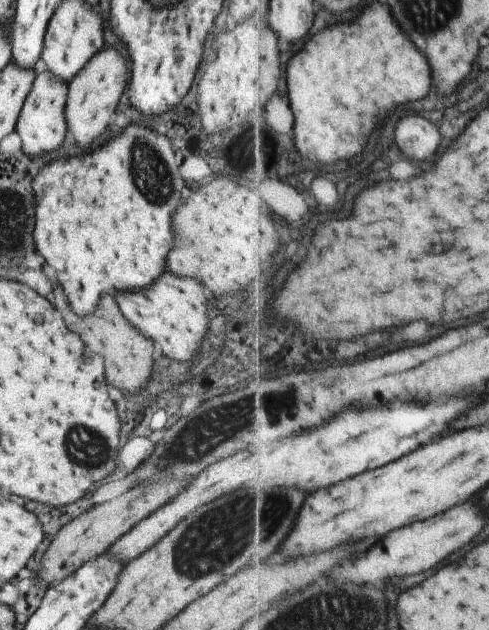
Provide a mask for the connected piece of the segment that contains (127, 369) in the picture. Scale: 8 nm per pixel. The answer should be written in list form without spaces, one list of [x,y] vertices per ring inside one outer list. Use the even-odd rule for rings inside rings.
[[[59,285],[53,287],[53,303],[55,303],[57,311],[61,313],[67,329],[87,329],[87,331],[81,333],[81,341],[85,345],[85,351],[89,349],[89,353],[95,353],[95,355],[101,357],[103,367],[105,367],[107,383],[111,383],[111,385],[127,391],[127,393],[139,391],[145,385],[147,375],[151,371],[153,343],[149,339],[145,339],[138,329],[133,327],[119,313],[111,295],[100,295],[100,297],[97,309],[93,309],[93,313],[89,313],[85,317],[77,317],[77,315],[71,313],[61,287]]]

